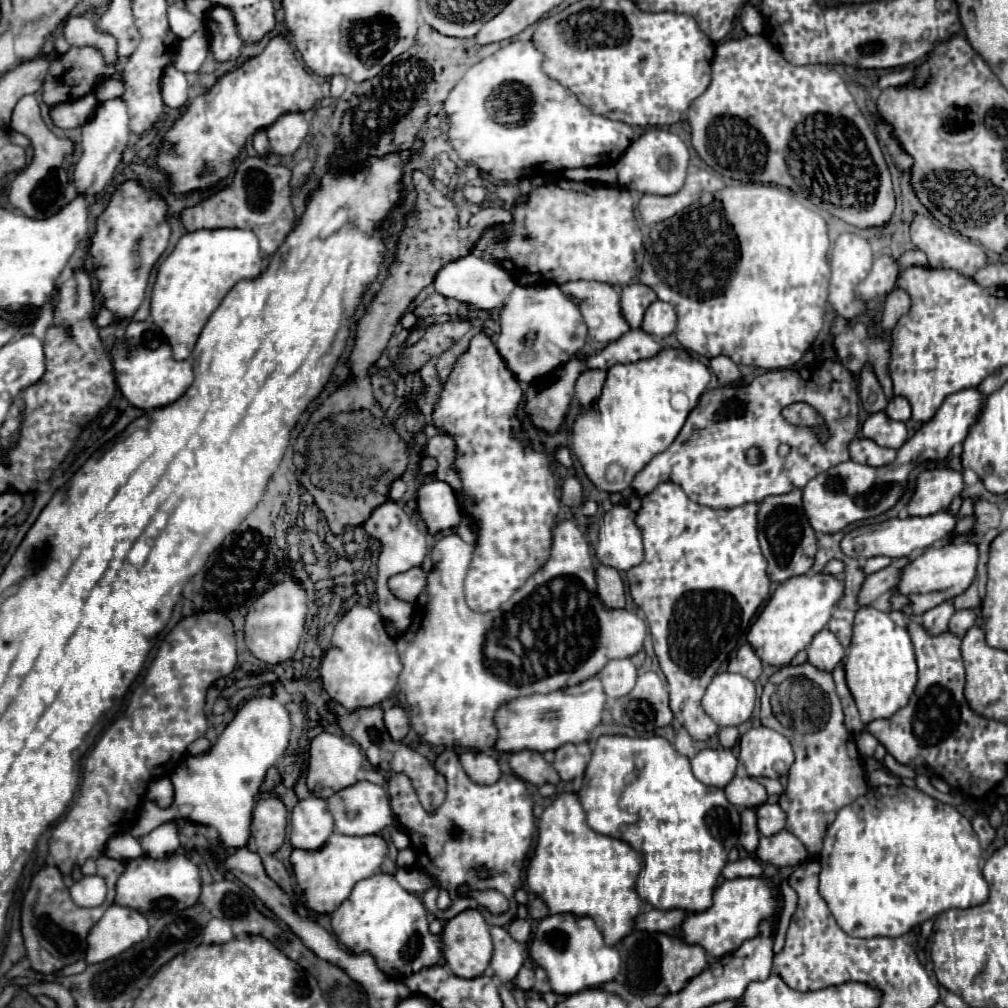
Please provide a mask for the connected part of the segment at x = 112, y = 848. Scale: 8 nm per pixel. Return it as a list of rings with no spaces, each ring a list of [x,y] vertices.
[[[125,833],[125,835],[115,835],[109,839],[105,855],[111,859],[117,859],[117,861],[127,861],[133,857],[141,857],[143,849],[141,849],[139,841],[135,841],[129,833]]]

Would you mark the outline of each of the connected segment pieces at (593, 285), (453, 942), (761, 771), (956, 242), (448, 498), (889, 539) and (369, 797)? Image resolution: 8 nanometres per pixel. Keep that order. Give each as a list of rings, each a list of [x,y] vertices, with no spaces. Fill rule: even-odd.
[[[569,281],[559,285],[559,289],[579,303],[591,339],[611,343],[629,331],[629,325],[621,315],[615,287],[599,281]]]
[[[467,909],[467,911],[459,913],[457,917],[449,919],[443,933],[441,933],[441,939],[443,939],[443,957],[447,961],[447,967],[457,977],[473,979],[473,977],[483,975],[485,967],[489,965],[493,947],[491,947],[489,927],[487,927],[483,915],[477,909]]]
[[[763,725],[751,727],[741,735],[739,749],[739,759],[749,777],[783,779],[795,761],[789,739]]]
[[[913,213],[913,221],[911,221],[911,241],[915,247],[919,247],[921,251],[925,251],[929,265],[933,269],[943,267],[943,269],[955,269],[965,277],[973,277],[981,267],[987,265],[987,255],[983,251],[981,245],[965,239],[965,237],[957,237],[955,233],[943,233],[933,219],[929,219],[927,215],[921,213]]]
[[[443,481],[423,483],[417,491],[417,505],[421,519],[427,525],[431,535],[437,535],[443,529],[455,527],[461,521],[461,511],[457,505],[457,497],[453,489]]]
[[[947,511],[929,515],[929,517],[893,518],[872,528],[863,526],[863,533],[857,533],[855,529],[846,534],[843,537],[843,541],[841,541],[841,551],[847,557],[853,557],[853,559],[869,559],[869,557],[877,557],[877,555],[885,555],[885,557],[891,557],[891,559],[911,557],[911,555],[915,555],[915,553],[931,547],[939,539],[949,537],[949,533],[953,531],[955,523],[957,523],[955,515],[951,515]]]
[[[359,781],[351,787],[345,787],[343,791],[335,793],[333,797],[327,799],[327,809],[333,813],[335,819],[335,831],[343,835],[375,835],[383,831],[385,827],[391,827],[395,823],[391,807],[389,807],[389,797],[383,787],[369,783],[369,781]]]

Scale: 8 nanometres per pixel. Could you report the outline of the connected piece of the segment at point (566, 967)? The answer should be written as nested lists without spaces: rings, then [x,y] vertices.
[[[571,913],[549,915],[539,921],[533,939],[529,941],[529,953],[533,961],[547,971],[551,989],[559,995],[573,995],[589,987],[601,987],[613,981],[619,973],[619,953],[615,947],[607,947],[601,931],[591,917],[573,917]]]

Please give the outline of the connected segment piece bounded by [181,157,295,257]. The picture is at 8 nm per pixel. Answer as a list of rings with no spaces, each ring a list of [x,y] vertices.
[[[247,157],[237,165],[237,171],[231,183],[225,189],[205,197],[201,203],[183,209],[181,221],[187,231],[199,229],[219,229],[219,227],[237,227],[249,229],[259,237],[261,255],[273,255],[279,245],[285,241],[293,229],[295,211],[291,205],[291,171],[281,165],[269,165],[261,157]]]

